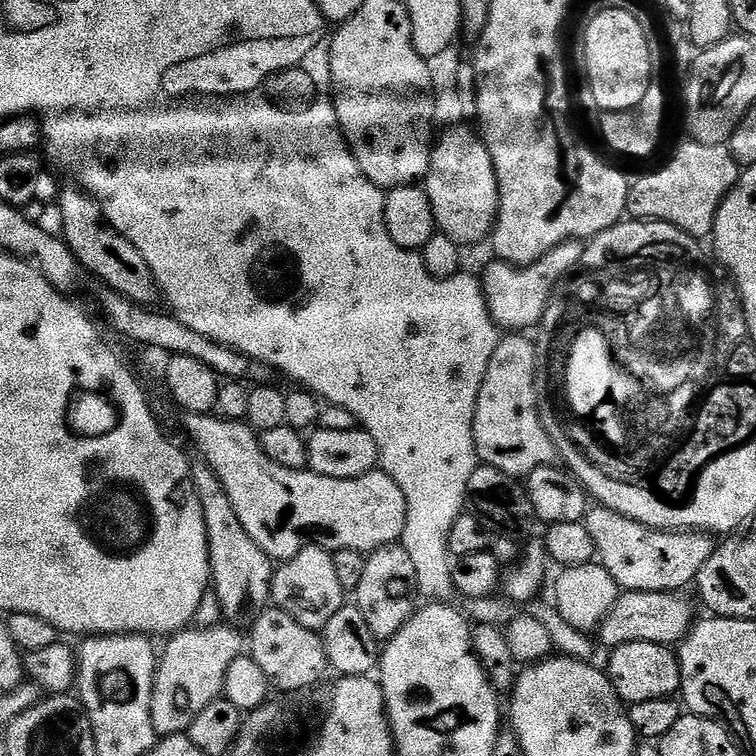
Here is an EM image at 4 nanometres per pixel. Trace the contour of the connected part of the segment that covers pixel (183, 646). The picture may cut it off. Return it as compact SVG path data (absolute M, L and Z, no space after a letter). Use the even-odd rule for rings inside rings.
M221 622L213 628L189 627L177 632L158 656L156 676L152 680L152 705L150 714L154 718L157 737L178 736L188 728L210 706L210 702L221 699L224 694L226 670L230 662L242 655L246 640L241 629ZM228 627L228 628L227 628Z

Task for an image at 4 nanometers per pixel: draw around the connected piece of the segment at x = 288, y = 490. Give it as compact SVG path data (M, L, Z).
M187 413L184 419L184 432L192 439L196 452L203 463L218 474L218 482L222 482L222 490L238 513L238 522L242 522L246 534L258 542L258 546L273 562L283 562L294 558L306 546L316 544L320 548L335 550L358 550L371 554L377 548L387 548L403 537L406 526L406 498L402 490L398 490L398 482L390 478L382 470L373 470L358 478L326 478L317 472L305 470L286 470L286 466L278 466L278 462L270 462L260 446L257 433L247 423L234 420L222 420L215 414L199 416Z

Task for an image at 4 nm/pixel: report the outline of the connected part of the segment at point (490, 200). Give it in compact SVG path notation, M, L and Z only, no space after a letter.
M452 128L441 136L439 133L422 187L430 198L439 235L461 246L485 243L491 237L500 210L498 178L490 150L473 129Z

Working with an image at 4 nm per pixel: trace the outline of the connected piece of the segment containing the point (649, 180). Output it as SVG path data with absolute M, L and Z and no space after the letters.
M687 143L673 154L665 168L642 177L629 187L627 215L638 220L670 222L693 238L708 238L716 225L720 203L740 180L742 169L734 162L727 144Z

